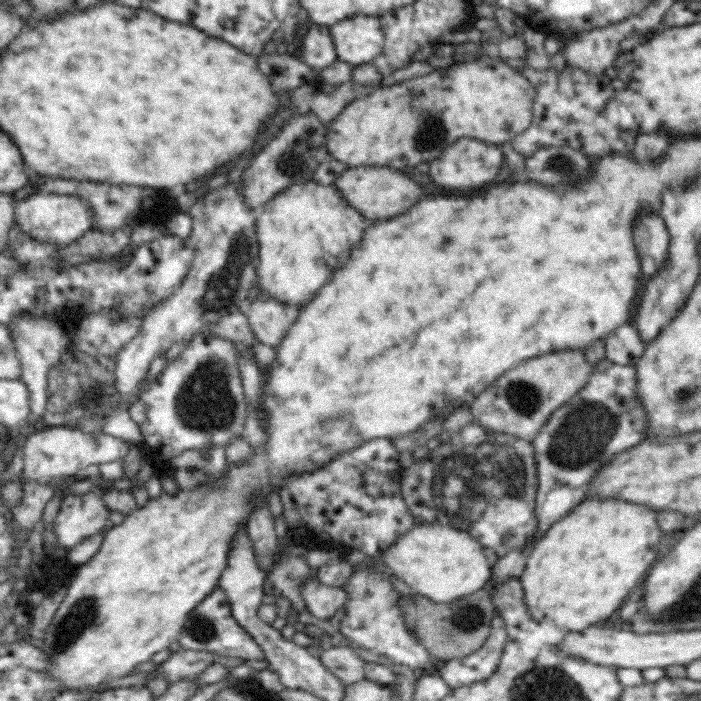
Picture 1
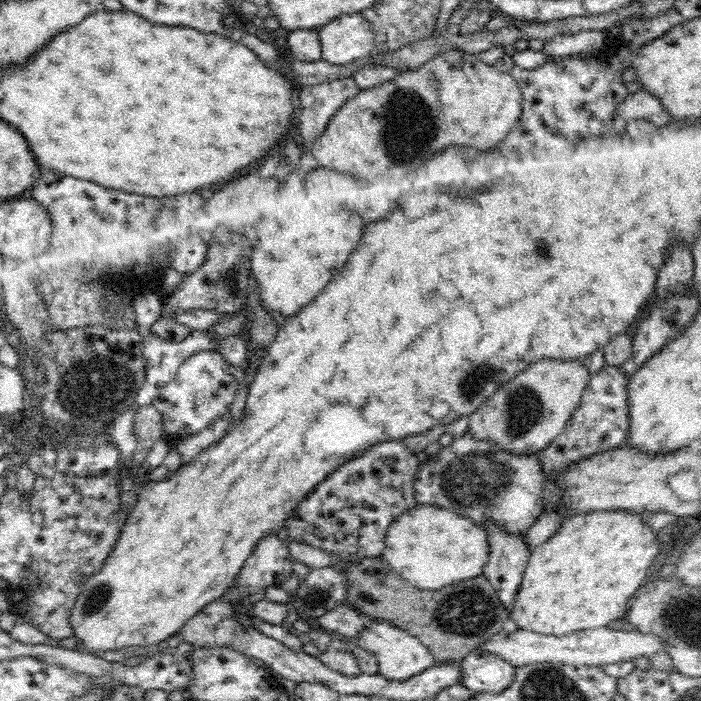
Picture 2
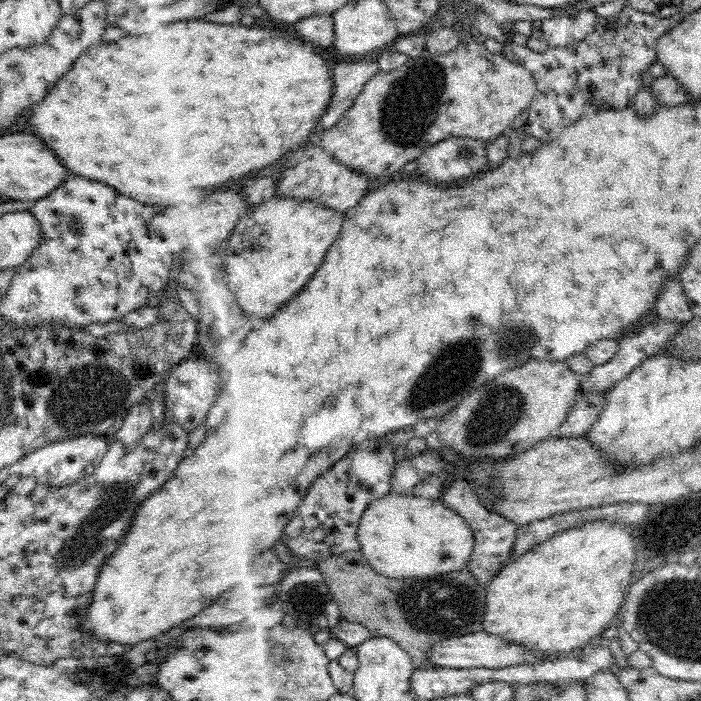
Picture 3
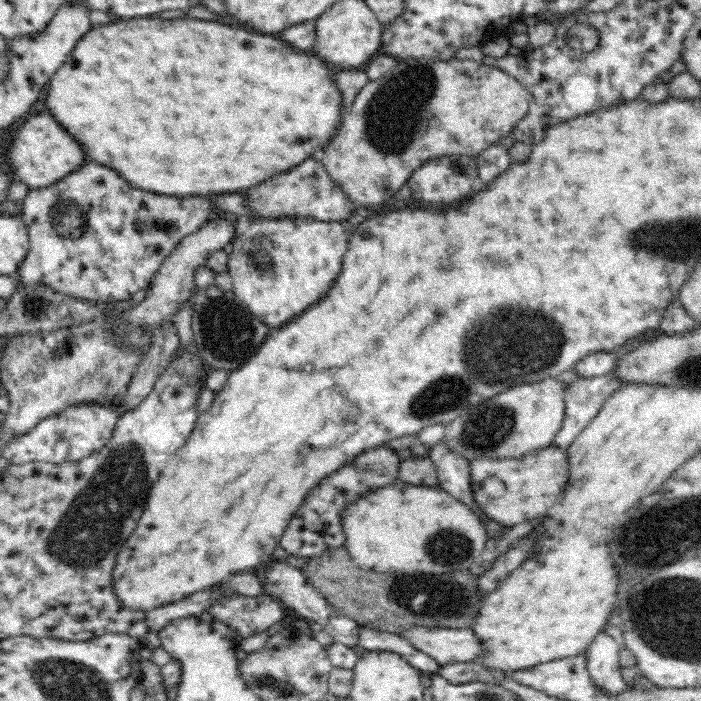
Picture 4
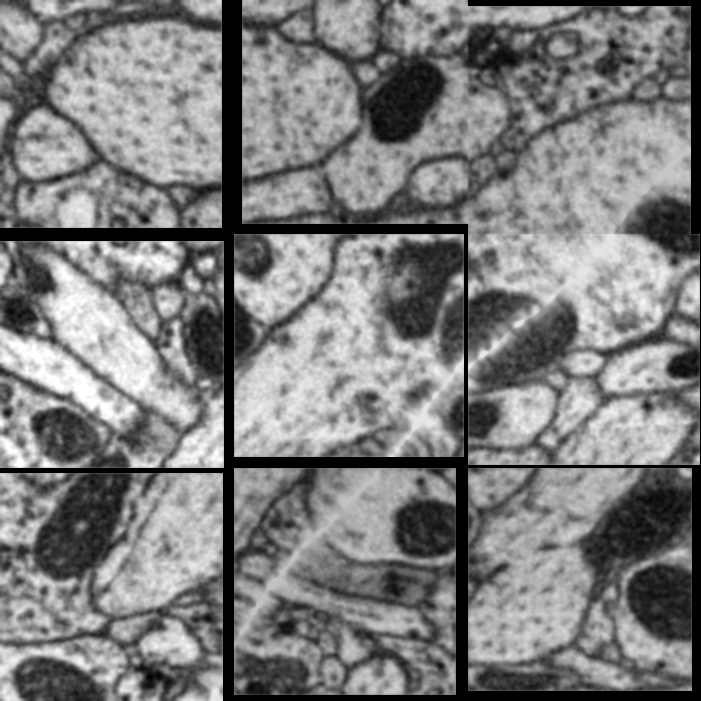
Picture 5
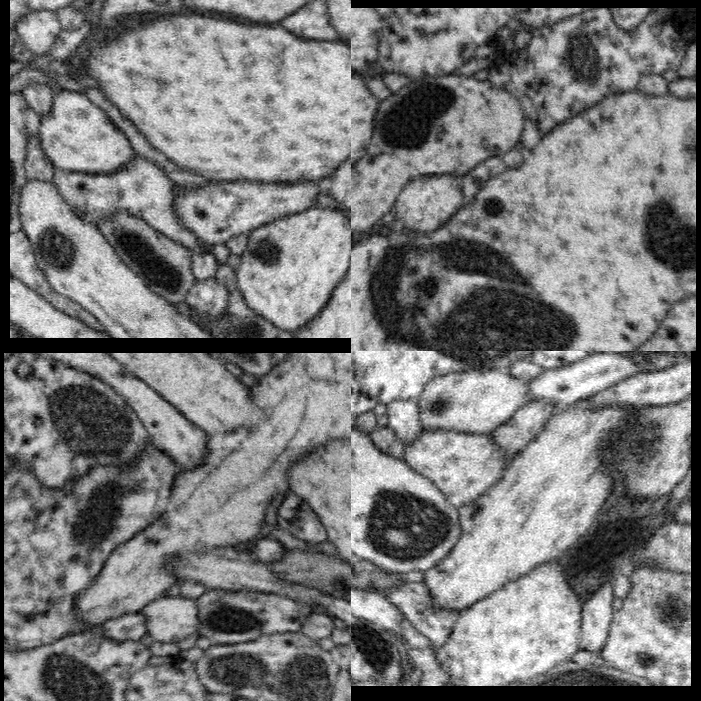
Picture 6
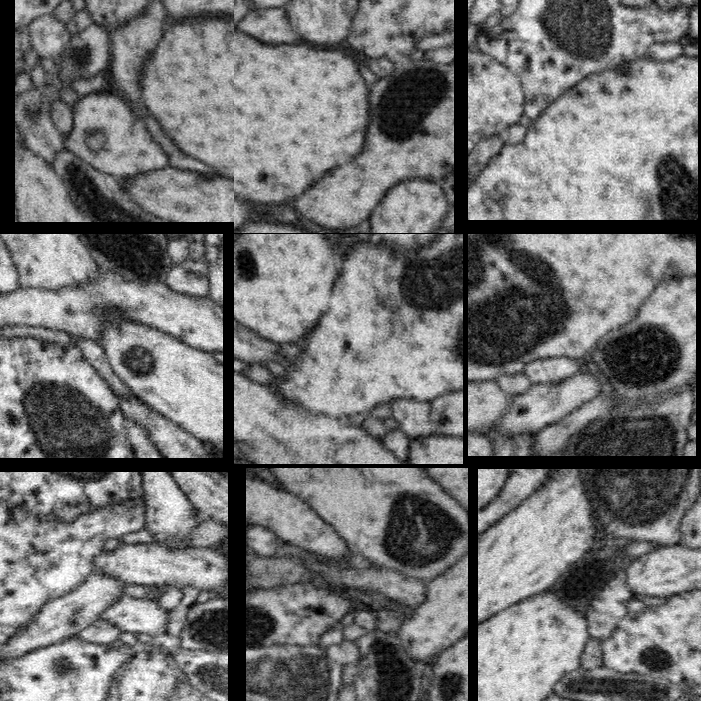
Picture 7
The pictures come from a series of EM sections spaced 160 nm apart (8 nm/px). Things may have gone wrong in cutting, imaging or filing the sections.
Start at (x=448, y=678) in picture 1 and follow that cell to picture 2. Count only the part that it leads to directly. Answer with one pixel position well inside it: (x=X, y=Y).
(x=481, y=672)

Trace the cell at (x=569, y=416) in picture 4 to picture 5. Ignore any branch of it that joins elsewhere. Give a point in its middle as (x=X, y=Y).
(x=581, y=397)

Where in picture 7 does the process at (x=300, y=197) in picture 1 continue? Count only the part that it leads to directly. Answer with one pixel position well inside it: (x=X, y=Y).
(x=274, y=282)

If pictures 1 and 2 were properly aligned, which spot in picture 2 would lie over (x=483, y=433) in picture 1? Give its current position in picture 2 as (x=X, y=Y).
(x=490, y=432)

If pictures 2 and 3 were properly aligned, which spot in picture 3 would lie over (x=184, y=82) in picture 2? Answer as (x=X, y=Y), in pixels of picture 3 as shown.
(x=191, y=81)

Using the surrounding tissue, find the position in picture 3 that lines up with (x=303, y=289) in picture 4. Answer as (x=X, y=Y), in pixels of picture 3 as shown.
(x=290, y=281)

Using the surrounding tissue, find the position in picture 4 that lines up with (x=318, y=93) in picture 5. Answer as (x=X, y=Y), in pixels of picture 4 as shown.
(x=314, y=99)

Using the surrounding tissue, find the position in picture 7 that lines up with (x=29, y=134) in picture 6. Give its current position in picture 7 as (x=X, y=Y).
(x=40, y=134)

